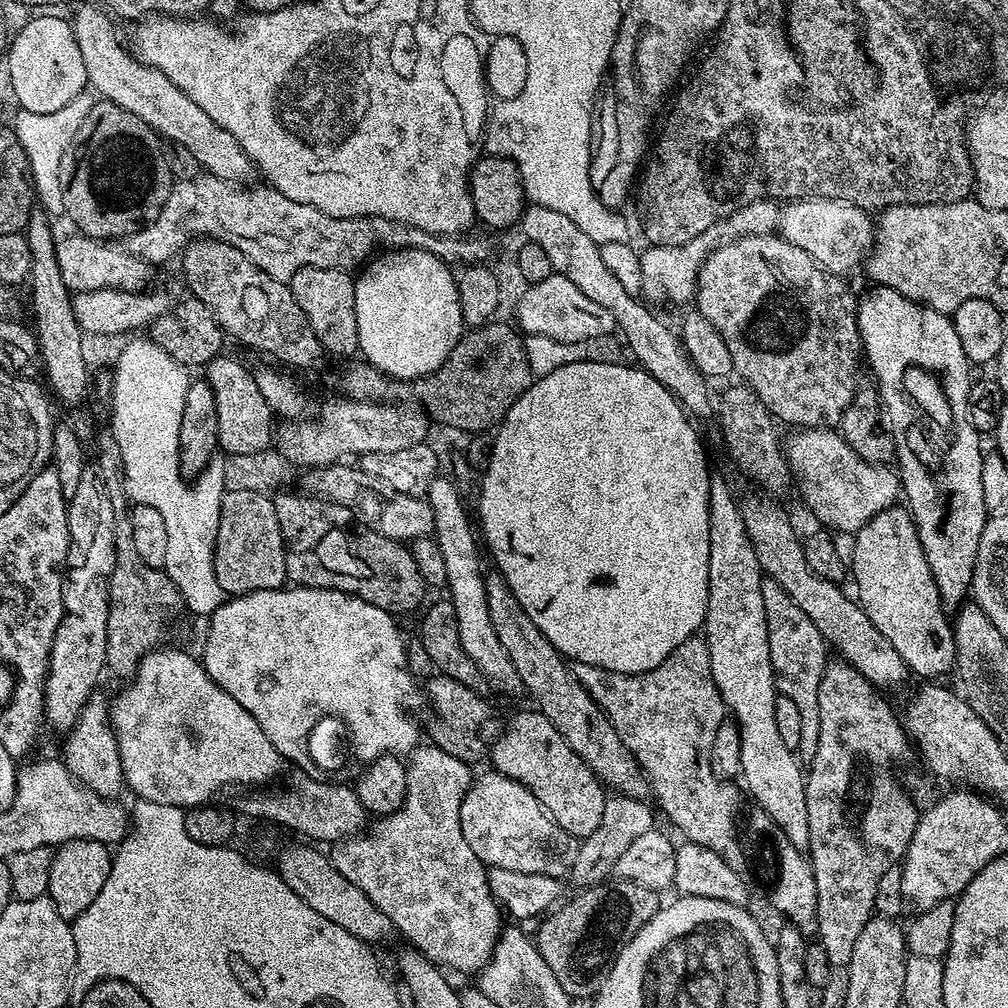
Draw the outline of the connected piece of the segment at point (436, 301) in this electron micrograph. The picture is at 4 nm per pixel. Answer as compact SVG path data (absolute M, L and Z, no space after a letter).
M397 248L377 255L355 277L359 355L394 380L411 382L436 372L466 331L452 272L424 248Z

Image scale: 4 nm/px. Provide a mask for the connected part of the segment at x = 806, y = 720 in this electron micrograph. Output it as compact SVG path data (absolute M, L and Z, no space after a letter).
M767 576L763 577L761 592L767 623L770 660L773 665L774 686L779 695L790 697L798 706L798 712L802 713L801 737L796 755L798 760L807 766L812 763L813 756L817 753L818 730L820 729L816 714L817 694L824 670L828 665L828 658L826 658L828 645L814 622L783 592L778 582Z

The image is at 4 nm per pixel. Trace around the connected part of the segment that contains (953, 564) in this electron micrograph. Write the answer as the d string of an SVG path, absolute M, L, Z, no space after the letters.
M879 286L869 287L868 296L860 296L857 306L856 306L856 321L858 322L858 330L860 331L860 343L862 345L863 355L866 357L866 364L869 364L872 367L872 376L876 381L874 381L875 387L878 389L880 394L880 403L884 405L884 415L886 417L887 427L890 429L892 434L892 440L896 444L896 454L894 457L895 463L900 463L900 468L898 467L898 475L900 479L900 483L902 485L902 494L904 498L908 498L906 501L907 507L910 509L912 513L913 520L916 521L916 529L918 530L918 534L920 535L920 541L924 546L924 553L926 554L926 562L930 562L930 570L934 574L934 582L938 586L938 594L940 595L940 601L944 603L945 609L948 610L956 610L959 609L960 605L965 603L969 599L971 590L972 590L972 575L974 574L974 566L976 565L976 555L978 554L978 542L982 538L982 530L984 529L984 523L988 521L988 517L990 515L990 509L988 507L988 503L984 501L984 495L982 494L982 462L984 461L986 452L985 449L980 449L980 440L982 440L981 433L976 431L974 425L968 420L968 391L972 388L974 383L974 376L971 376L968 371L970 371L970 365L968 363L968 359L966 358L966 354L962 350L962 342L958 342L958 330L952 324L951 315L945 314L943 312L939 312L938 310L934 310L933 308L927 308L925 304L919 304L918 302L914 302L910 298L906 298L902 294L898 294L898 290L894 290L893 288L881 288Z

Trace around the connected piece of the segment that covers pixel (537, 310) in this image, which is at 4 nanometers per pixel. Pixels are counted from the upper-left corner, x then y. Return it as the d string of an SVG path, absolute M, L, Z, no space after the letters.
M548 274L545 280L533 283L522 294L514 309L515 323L521 333L530 336L545 336L554 338L554 342L570 342L571 344L584 344L595 336L604 336L608 331L617 327L616 320L610 311L600 305L594 298L586 298L574 282L565 276Z

